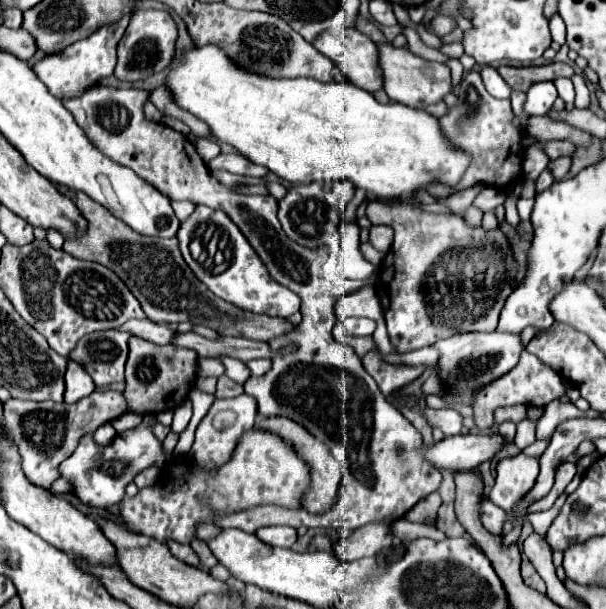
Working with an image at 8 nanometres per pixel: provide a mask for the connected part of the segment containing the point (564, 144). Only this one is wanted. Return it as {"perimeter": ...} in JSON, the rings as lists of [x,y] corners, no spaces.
{"perimeter":[[[553,140],[553,142],[549,142],[545,146],[545,152],[549,154],[551,160],[555,160],[559,156],[571,156],[573,150],[575,150],[575,146],[571,142],[567,142],[567,140]]]}

